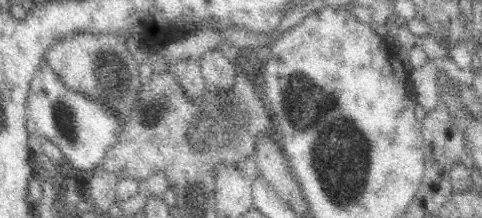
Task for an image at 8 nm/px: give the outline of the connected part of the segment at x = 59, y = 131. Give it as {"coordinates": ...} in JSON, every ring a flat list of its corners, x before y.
{"coordinates":[[46,66,39,67,32,77,28,110,30,120,38,128,37,136,56,144,65,156,65,166,76,174,87,175,104,158,106,150,118,140,123,126,118,117,100,101,92,101,88,95,69,91,56,72]]}

